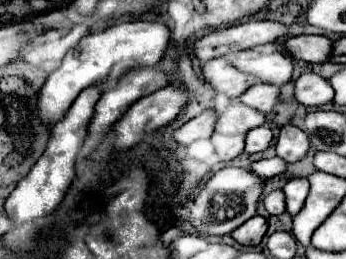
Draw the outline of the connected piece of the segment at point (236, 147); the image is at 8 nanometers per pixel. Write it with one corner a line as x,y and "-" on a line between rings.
214,136
216,138
216,152
222,160
232,160
244,150
244,140
228,138
228,136

